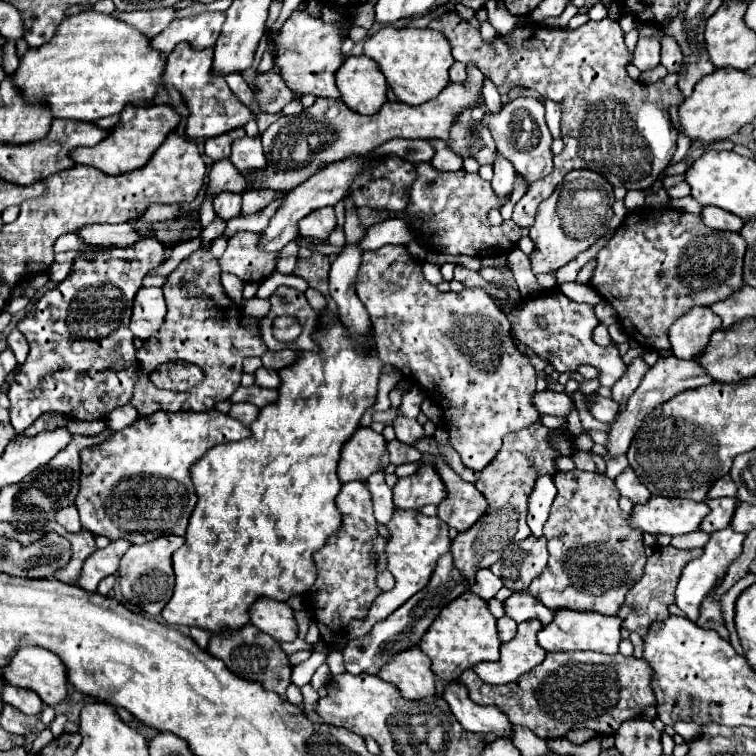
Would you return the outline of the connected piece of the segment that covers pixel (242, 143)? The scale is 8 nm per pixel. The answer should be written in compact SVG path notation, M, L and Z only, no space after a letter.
M244 136L240 140L236 140L232 144L232 156L230 162L240 170L240 172L248 172L254 168L266 168L266 158L262 152L262 142L260 138L250 138Z

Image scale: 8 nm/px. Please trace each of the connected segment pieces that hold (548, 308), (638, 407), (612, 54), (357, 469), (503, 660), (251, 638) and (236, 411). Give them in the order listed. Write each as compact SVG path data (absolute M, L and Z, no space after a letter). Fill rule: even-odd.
M540 290L532 298L524 298L520 304L516 304L510 310L510 324L512 334L518 342L528 346L532 352L536 352L542 360L548 360L556 372L568 372L578 370L582 364L596 366L600 372L600 386L611 388L624 372L624 362L620 354L616 352L616 344L610 346L598 346L592 340L592 332L598 326L598 318L594 314L594 306L590 304L578 304L564 296L560 290ZM536 316L544 316L546 326L538 326Z
M670 356L670 358L660 358L648 372L646 376L642 378L640 386L636 388L636 392L628 398L628 404L626 408L620 412L620 416L616 418L616 422L612 424L612 430L610 430L610 442L606 444L608 446L608 452L612 456L618 456L618 454L626 454L636 430L640 428L642 420L660 404L668 402L670 398L674 398L676 394L684 392L684 390L692 390L692 388L698 388L698 386L704 386L704 384L710 384L708 382L708 376L704 376L704 370L696 364L696 362L690 362L690 360L680 360L676 356Z
M444 12L436 16L428 24L428 28L444 34L452 46L454 60L464 62L464 64L472 62L488 80L496 84L500 94L508 94L512 88L534 88L544 98L556 102L562 110L560 128L562 128L564 150L558 156L554 156L552 176L546 176L544 180L538 180L536 184L530 184L528 192L520 198L520 202L516 202L512 220L518 226L528 226L528 228L532 226L538 204L554 192L554 188L564 180L564 176L570 170L588 168L588 170L602 174L612 186L624 186L628 190L650 190L654 182L658 180L658 176L670 164L676 152L678 132L670 122L668 108L670 104L684 102L684 96L678 88L678 74L668 74L666 78L654 84L642 84L638 80L632 80L626 72L626 66L630 64L630 54L624 44L624 32L616 20L612 18L606 18L602 22L590 20L576 30L546 28L536 22L528 22L512 30L510 34L494 36L490 44L484 42L480 36L480 30L476 30L464 18L460 18L458 12Z
M360 426L342 446L338 462L338 478L342 484L352 480L368 480L380 468L386 440L372 428Z
M526 620L518 624L518 634L510 642L502 644L498 662L476 664L474 672L486 684L514 682L546 658L546 650L536 642L538 630L542 630L540 620Z
M248 624L244 628L240 628L238 632L230 632L230 634L212 634L210 638L210 646L208 652L216 658L220 658L226 668L230 672L234 672L236 676L244 678L244 680L252 680L252 682L260 682L266 690L272 690L276 694L280 694L284 698L286 688L290 686L290 674L292 674L292 664L288 662L288 654L280 648L280 644L260 632L256 626Z
M248 402L232 404L232 408L230 408L230 416L236 418L236 420L240 420L244 426L250 426L256 420L258 412L260 412L260 408L254 406L254 404L248 404Z

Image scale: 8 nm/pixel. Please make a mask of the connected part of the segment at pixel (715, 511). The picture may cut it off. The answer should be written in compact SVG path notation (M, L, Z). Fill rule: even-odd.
M716 498L716 500L706 500L706 504L710 506L710 514L702 520L700 530L712 534L716 530L730 526L740 500L738 498Z

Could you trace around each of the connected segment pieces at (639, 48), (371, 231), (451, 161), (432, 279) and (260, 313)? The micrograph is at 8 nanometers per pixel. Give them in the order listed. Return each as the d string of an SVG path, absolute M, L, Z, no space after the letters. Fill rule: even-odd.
M640 38L634 50L634 66L638 66L642 72L656 68L660 64L660 40L658 38Z
M388 218L366 230L366 236L360 240L362 242L360 250L378 250L386 244L408 244L412 240L414 240L414 234L408 228L406 220Z
M432 140L432 144L436 148L434 160L438 170L462 170L462 158L456 156L452 150L448 150L442 140Z
M425 261L422 264L422 271L425 279L431 284L438 285L444 281L438 265Z
M258 298L248 300L246 306L244 306L244 312L250 314L250 316L256 316L256 318L264 318L268 310L270 310L270 302L268 300L258 300Z

